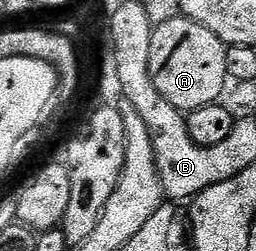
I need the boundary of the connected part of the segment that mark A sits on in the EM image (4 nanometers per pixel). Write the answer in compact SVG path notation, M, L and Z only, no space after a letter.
M179 16L154 27L152 36L152 56L150 57L150 75L156 92L168 100L175 108L189 112L204 108L223 96L222 89L228 86L224 56L226 43L219 40L204 24L193 22L191 18Z

